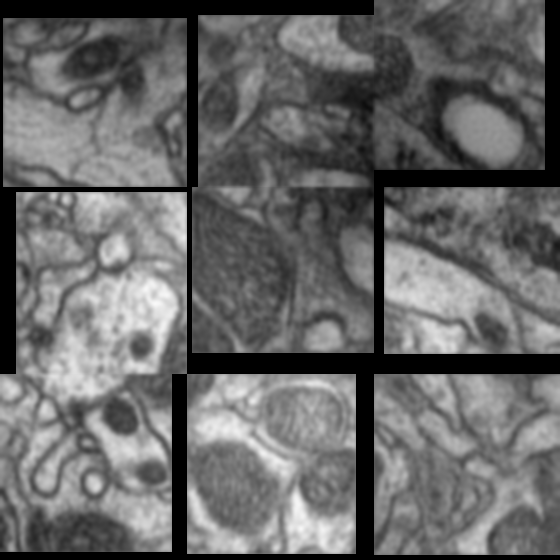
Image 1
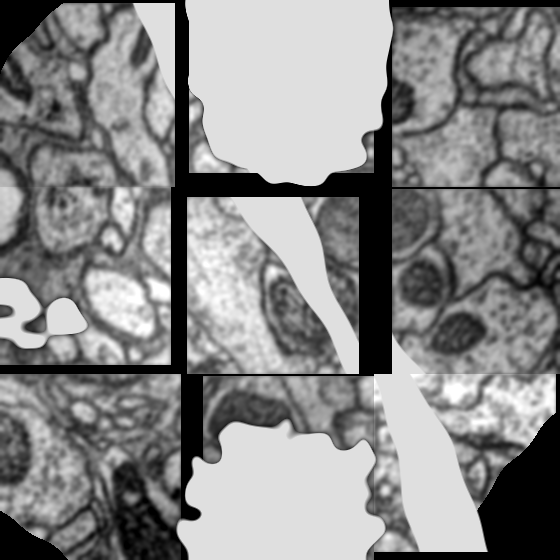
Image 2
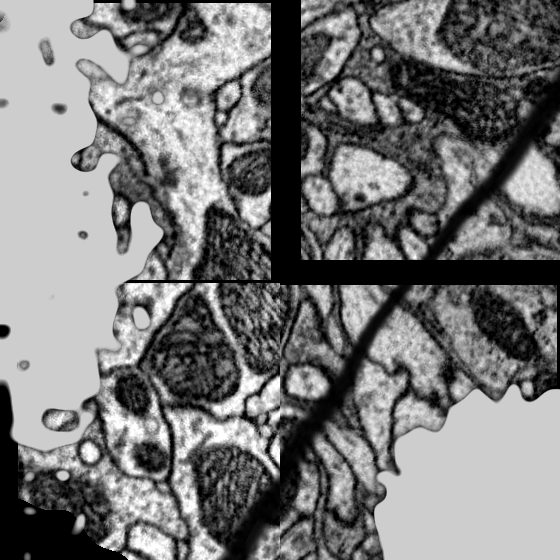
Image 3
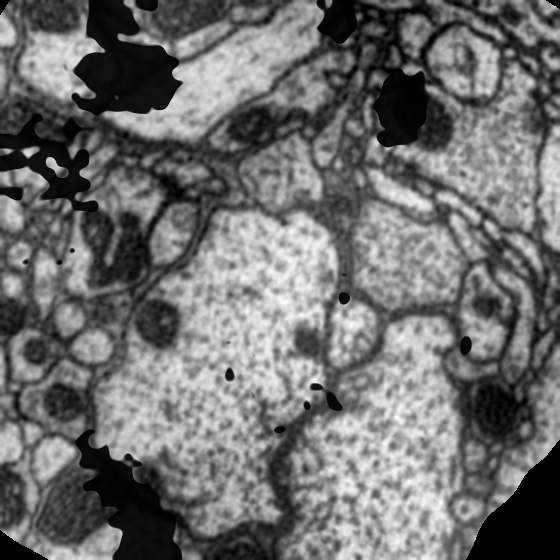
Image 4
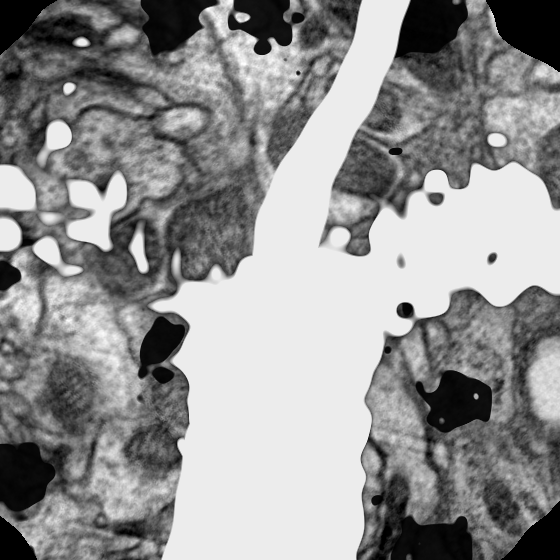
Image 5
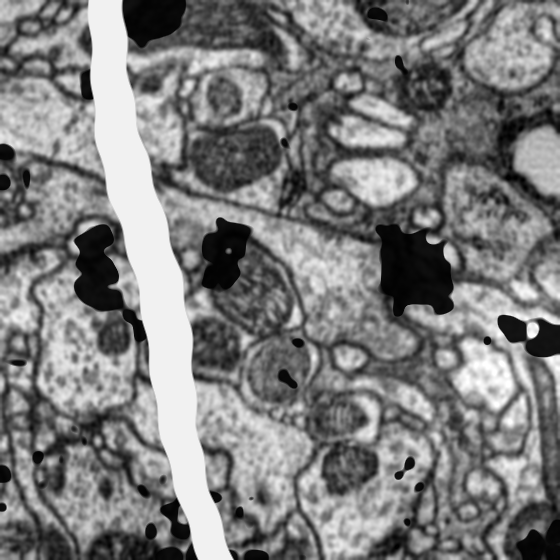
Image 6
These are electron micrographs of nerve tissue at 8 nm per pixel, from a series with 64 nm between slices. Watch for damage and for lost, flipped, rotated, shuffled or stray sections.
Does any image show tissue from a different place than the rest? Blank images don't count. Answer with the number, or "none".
4

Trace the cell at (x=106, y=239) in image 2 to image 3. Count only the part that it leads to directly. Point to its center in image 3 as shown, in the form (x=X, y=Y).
(x=425, y=225)

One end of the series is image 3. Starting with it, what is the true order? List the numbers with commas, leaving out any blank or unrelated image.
3, 1, 5, 6, 2

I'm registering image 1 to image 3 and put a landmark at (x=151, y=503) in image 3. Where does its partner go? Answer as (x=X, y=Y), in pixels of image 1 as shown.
(x=160, y=515)

